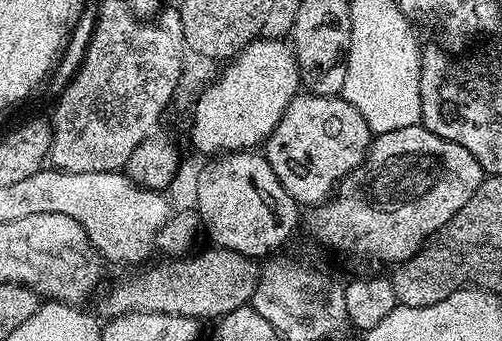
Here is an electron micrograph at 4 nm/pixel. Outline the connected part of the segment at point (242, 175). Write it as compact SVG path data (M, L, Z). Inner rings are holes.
M240 150L227 152L215 157L198 174L198 210L197 217L203 231L210 233L215 247L232 252L240 252L255 260L266 260L290 238L290 233L300 226L300 206L280 184L276 172L268 164L265 153Z

